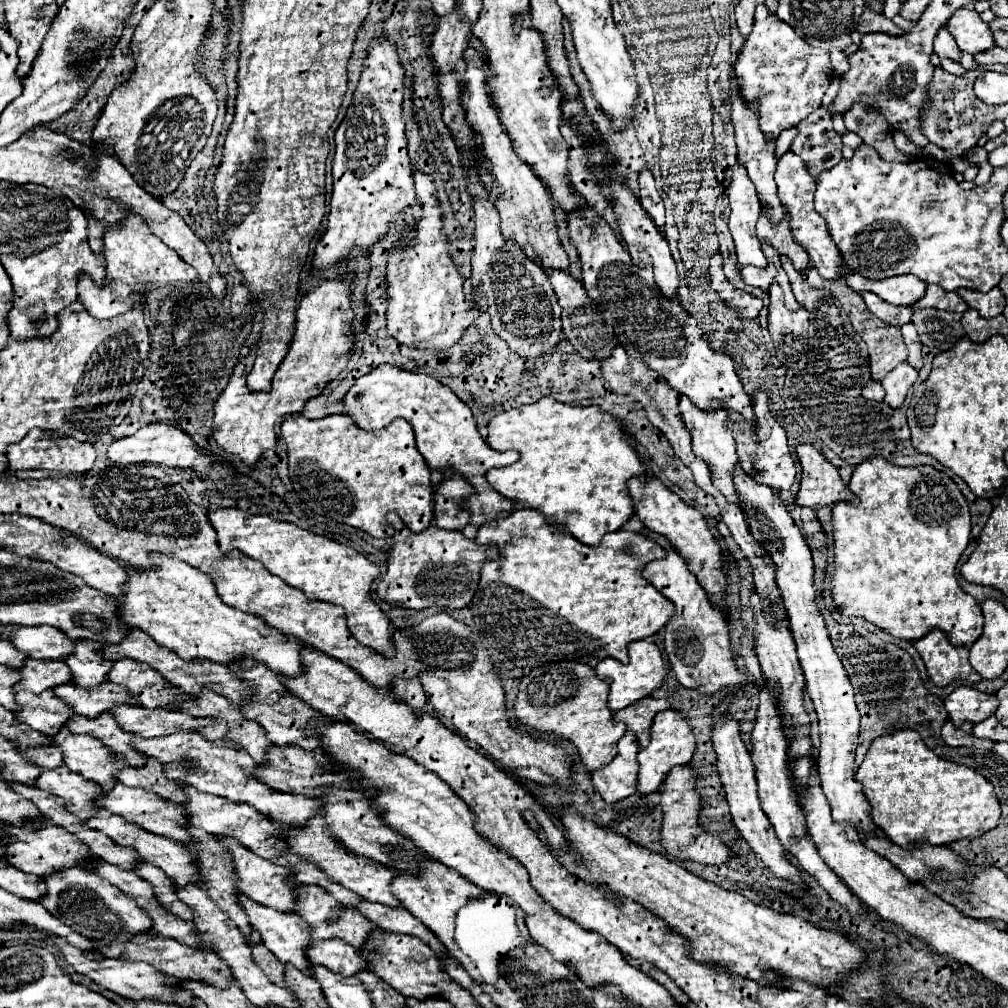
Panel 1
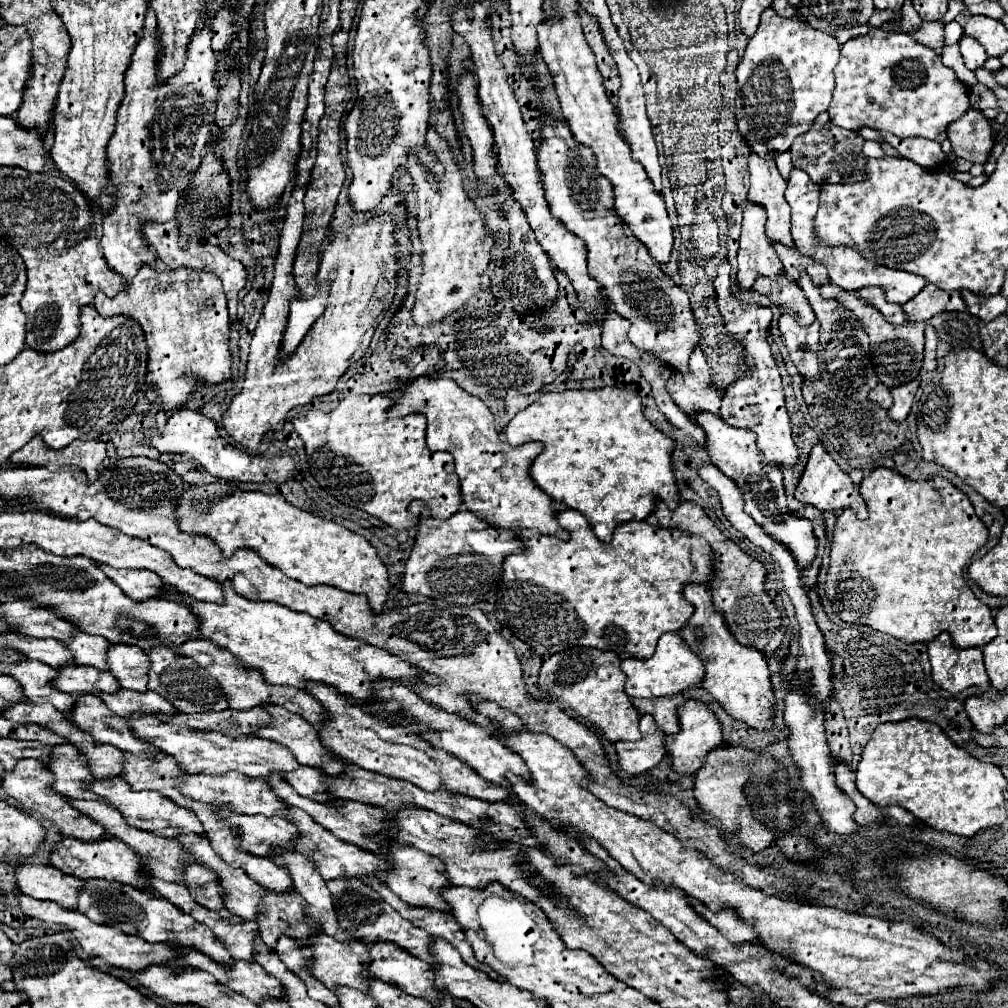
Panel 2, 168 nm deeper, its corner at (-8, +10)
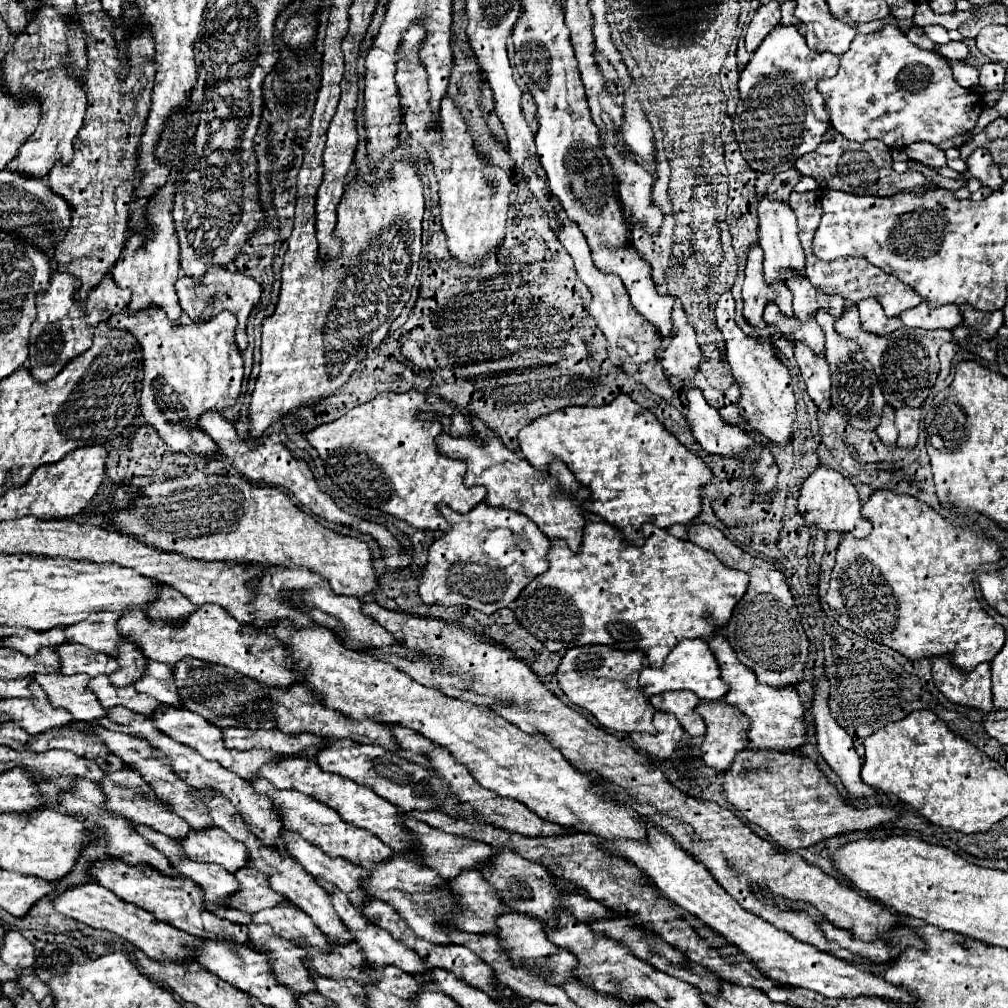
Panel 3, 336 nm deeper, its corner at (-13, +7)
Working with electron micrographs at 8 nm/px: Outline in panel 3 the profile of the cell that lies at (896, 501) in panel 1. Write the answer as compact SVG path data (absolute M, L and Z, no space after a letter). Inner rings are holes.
M875 491L863 505L861 515L873 525L873 531L867 539L855 539L851 533L845 535L837 549L837 563L825 597L837 623L861 637L899 651L911 661L949 655L951 663L967 673L979 663L991 663L1005 645L1007 635L1005 629L981 609L975 597L973 577L983 563L997 563L1001 559L997 543L985 539L975 527L953 527L929 505L909 495L893 495L893 491Z

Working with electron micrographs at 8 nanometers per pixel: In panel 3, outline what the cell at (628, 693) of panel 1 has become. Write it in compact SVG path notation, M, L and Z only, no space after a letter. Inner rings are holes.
M683 639L669 653L663 667L659 667L659 669L647 667L641 671L639 685L643 687L647 697L665 693L665 691L693 691L703 701L719 701L729 691L729 685L721 679L719 663L717 663L713 651L709 649L707 641L703 641L703 639Z

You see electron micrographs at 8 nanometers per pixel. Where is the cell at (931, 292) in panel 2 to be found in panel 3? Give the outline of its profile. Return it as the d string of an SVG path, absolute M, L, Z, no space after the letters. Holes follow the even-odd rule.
M927 303L913 307L911 311L903 311L899 315L903 325L921 327L921 329L955 329L961 325L961 313L957 305L943 305L939 309L931 309Z

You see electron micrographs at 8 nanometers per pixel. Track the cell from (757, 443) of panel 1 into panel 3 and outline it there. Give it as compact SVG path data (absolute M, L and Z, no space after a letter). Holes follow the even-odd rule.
M731 291L723 293L717 301L717 327L723 333L725 347L727 347L727 359L733 369L733 375L737 381L741 381L741 401L739 407L747 415L749 423L777 445L785 445L791 441L791 427L795 419L795 397L791 387L791 375L785 365L775 357L773 345L769 341L747 337L733 321L733 299Z

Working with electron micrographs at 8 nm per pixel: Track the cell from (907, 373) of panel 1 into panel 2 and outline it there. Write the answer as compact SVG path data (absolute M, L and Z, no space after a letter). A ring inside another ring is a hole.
M918 378L916 380L910 380L908 384L902 384L902 386L896 386L892 388L892 398L894 398L894 404L890 408L890 416L892 420L900 422L908 416L910 408L912 408L912 402L914 402L914 394L916 394L916 388L918 388Z

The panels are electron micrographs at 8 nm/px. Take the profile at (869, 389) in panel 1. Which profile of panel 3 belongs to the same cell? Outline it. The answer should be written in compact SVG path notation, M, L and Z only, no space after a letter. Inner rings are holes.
M885 407L883 409L883 417L881 417L881 425L875 431L879 435L879 439L885 445L895 445L897 441L897 427L895 427L895 409L893 407Z

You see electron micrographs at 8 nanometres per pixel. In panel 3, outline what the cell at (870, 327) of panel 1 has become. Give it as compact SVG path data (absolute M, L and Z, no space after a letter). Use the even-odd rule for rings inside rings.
M849 307L841 319L835 321L835 331L839 335L843 335L845 339L855 341L863 353L865 359L873 365L873 371L879 379L881 391L885 395L885 401L893 407L921 407L925 403L925 399L929 397L929 389L935 385L937 381L937 371L939 371L939 363L937 363L937 351L943 343L953 341L951 331L947 329L935 329L935 331L923 331L923 329L909 329L903 327L901 331L895 331L893 335L869 335L867 331L863 331L861 323L859 323L859 315L857 315L857 307Z

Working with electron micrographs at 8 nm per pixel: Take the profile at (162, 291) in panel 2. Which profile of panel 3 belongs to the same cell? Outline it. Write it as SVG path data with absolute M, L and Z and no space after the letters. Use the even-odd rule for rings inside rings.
M149 307L149 309L139 311L137 315L127 315L127 313L111 315L109 327L131 331L131 335L135 335L135 339L141 345L145 377L143 377L139 409L145 421L159 433L159 437L169 445L173 453L199 455L205 459L211 459L213 455L217 455L217 443L213 443L213 439L209 439L209 435L205 435L203 431L197 431L197 419L205 411L211 411L211 409L221 411L221 409L233 407L239 397L241 383L243 383L243 359L235 345L237 317L231 311L223 311L205 323L191 323L187 327L181 327L181 325L175 327L167 319L163 309Z

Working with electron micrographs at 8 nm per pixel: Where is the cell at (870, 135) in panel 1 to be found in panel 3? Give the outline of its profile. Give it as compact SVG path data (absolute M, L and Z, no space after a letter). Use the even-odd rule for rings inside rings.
M913 143L911 147L907 147L907 155L909 159L913 161L921 161L925 165L931 165L931 167L945 167L947 165L947 157L941 149L937 149L935 145L929 145L929 143Z

